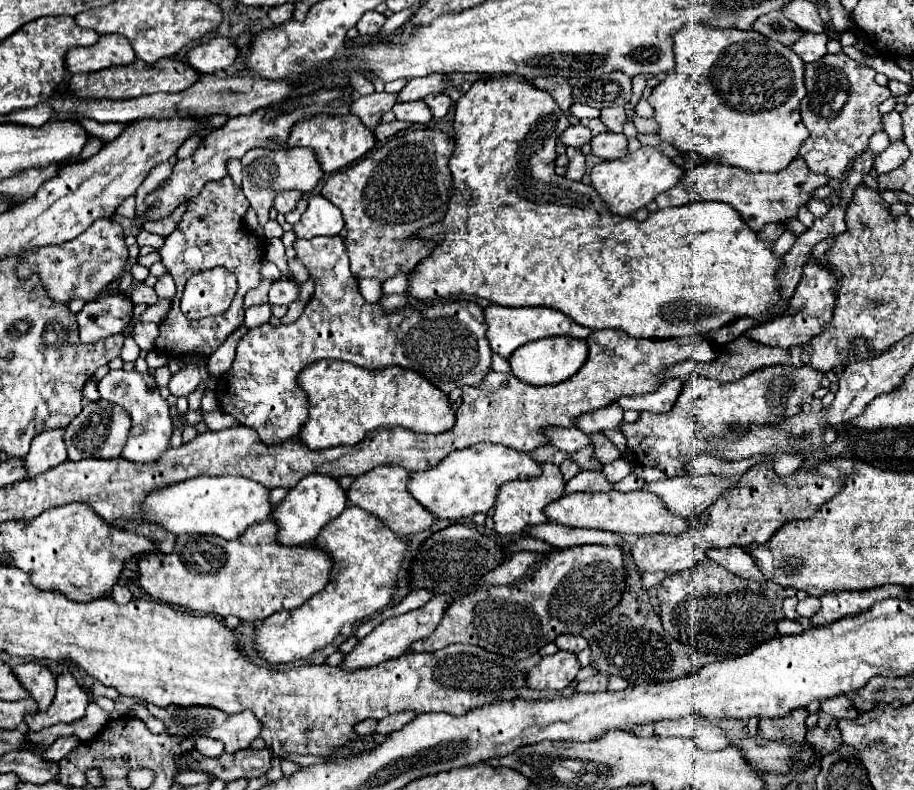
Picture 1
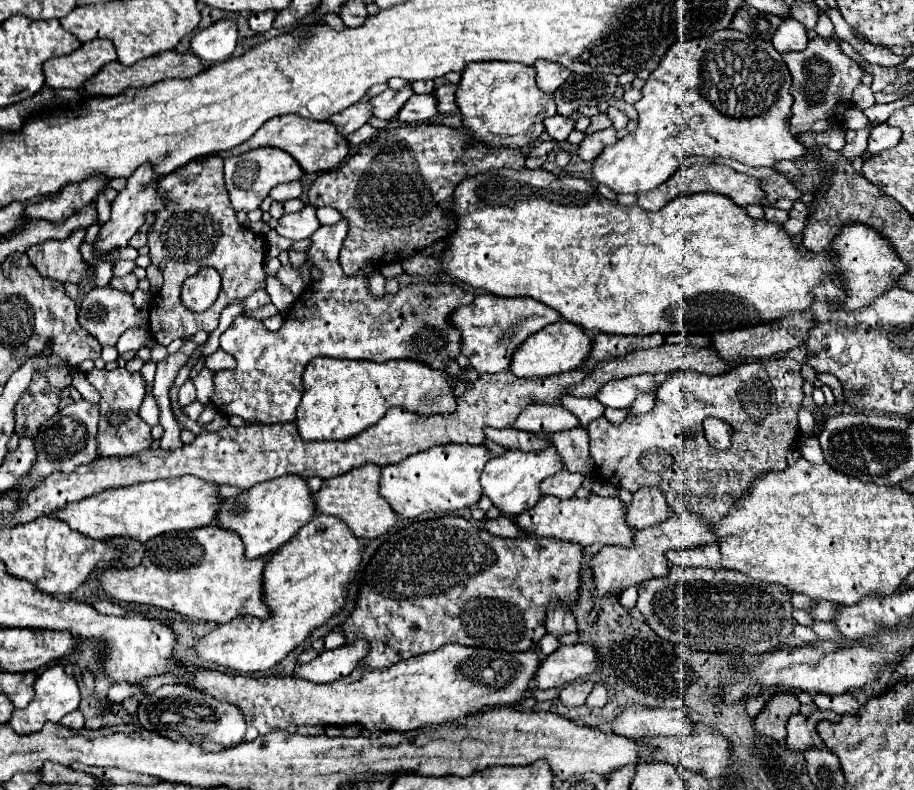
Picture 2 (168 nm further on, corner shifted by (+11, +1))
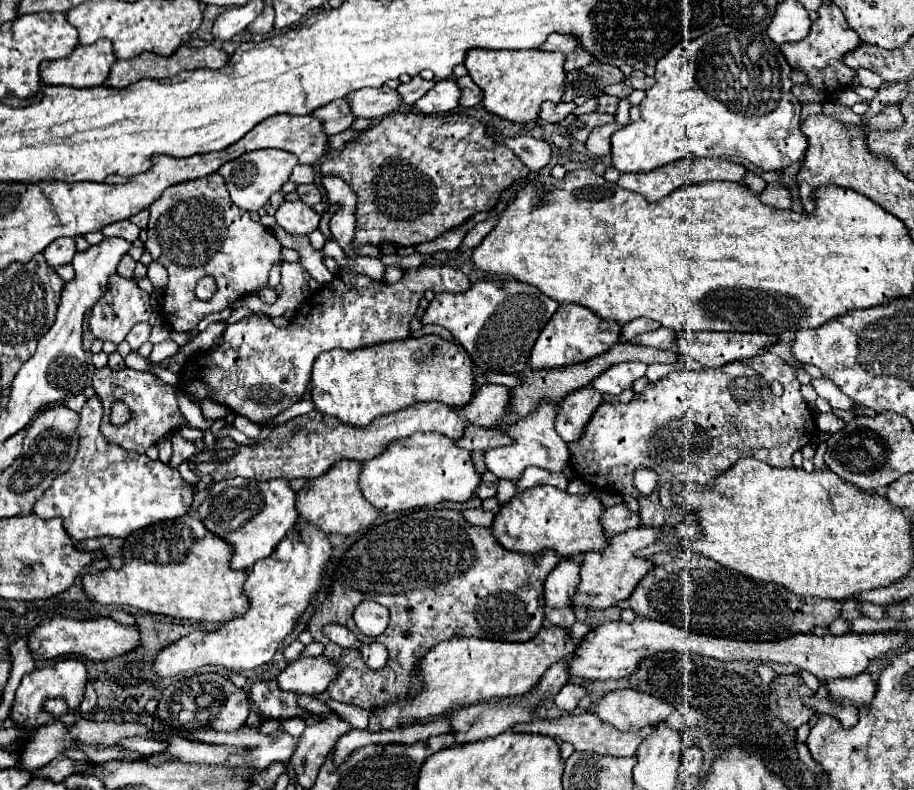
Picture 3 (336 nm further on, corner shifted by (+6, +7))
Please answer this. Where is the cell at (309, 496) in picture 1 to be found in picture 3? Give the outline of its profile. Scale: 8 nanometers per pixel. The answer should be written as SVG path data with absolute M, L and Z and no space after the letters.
M230 478L210 484L210 498L206 498L198 514L208 530L232 542L234 556L232 566L252 568L254 562L270 556L274 546L286 536L286 532L298 522L300 514L296 510L296 492L290 488L286 478L274 478L266 482L250 482L246 478Z

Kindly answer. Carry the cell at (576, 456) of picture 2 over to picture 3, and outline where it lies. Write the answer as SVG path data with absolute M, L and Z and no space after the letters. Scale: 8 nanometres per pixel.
M592 386L576 390L576 394L568 394L558 406L556 416L556 432L560 438L564 438L564 442L578 442L600 404L602 394Z

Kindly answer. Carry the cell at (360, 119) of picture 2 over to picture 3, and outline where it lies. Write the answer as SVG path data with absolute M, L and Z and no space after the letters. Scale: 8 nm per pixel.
M346 98L322 106L322 110L316 110L316 112L314 112L314 116L316 116L318 120L322 120L324 130L326 130L328 136L348 130L348 128L352 126L352 122L356 120L356 116L352 114L350 104L346 102Z

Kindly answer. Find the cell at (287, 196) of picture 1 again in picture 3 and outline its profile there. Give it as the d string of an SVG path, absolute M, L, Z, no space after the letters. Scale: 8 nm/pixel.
M298 164L298 166L292 170L290 182L294 182L296 186L298 186L298 184L312 184L312 182L314 182L314 170L312 170L312 166Z

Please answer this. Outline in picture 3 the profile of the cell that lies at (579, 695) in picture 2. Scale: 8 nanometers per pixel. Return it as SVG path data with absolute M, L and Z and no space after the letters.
M568 682L568 684L564 684L562 688L560 688L560 692L556 694L556 698L554 698L554 702L556 702L556 706L560 708L560 710L574 710L576 706L578 706L578 702L584 698L588 694L588 690L584 688L584 686L578 686L578 684L572 684L572 682Z

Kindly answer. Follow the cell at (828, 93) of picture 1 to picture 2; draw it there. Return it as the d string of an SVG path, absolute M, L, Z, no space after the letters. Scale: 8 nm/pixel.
M815 36L813 40L809 40L805 50L783 54L783 60L793 78L793 84L791 84L791 94L795 96L795 102L791 108L793 136L801 132L823 132L835 122L843 122L843 114L851 106L849 100L853 94L853 88L861 82L863 70L855 60L843 54L837 40Z

